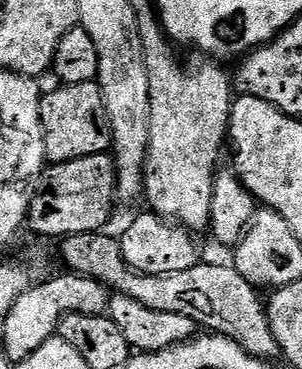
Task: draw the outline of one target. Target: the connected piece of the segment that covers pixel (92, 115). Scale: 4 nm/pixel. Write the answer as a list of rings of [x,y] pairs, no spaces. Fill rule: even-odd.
[[[98,82],[81,83],[80,85],[55,86],[55,91],[47,90],[42,96],[42,128],[46,131],[46,158],[51,164],[67,163],[93,155],[105,155],[111,150],[110,122],[108,121],[108,109],[104,105],[104,97]]]

